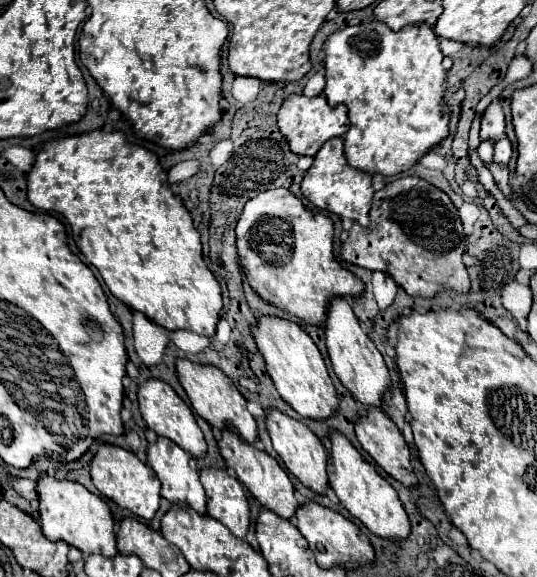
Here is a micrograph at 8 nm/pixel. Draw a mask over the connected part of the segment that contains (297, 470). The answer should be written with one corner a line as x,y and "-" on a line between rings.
269,411
267,415
267,431
271,435
273,441
273,449
277,451
277,455
283,459
285,467
311,491
325,495
325,489
329,485
329,477
327,477
327,461
329,455
325,451
325,447
321,445
321,441
299,421
279,413
279,411

